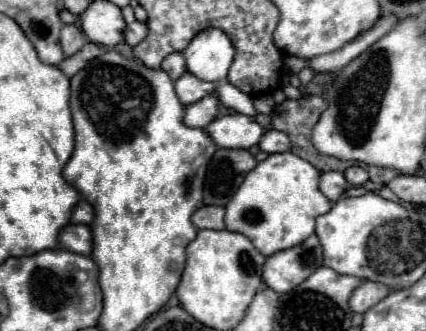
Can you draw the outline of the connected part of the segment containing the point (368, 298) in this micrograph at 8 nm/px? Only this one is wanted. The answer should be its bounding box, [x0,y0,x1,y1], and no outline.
[350,281,390,313]

